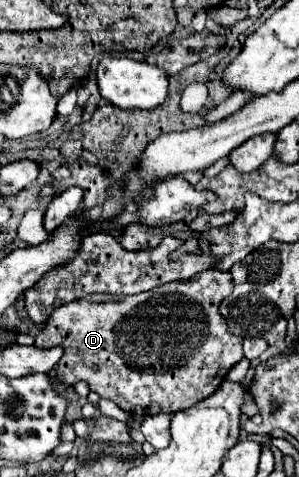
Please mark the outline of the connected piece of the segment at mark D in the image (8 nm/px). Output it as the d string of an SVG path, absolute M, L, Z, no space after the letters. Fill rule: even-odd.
M213 268L197 274L197 278L191 278L189 282L169 282L137 296L85 296L53 310L35 344L39 348L61 346L65 350L61 362L49 372L53 380L59 378L65 386L85 380L93 392L115 402L133 416L175 414L211 396L225 380L227 372L243 360L243 338L231 334L225 318L219 314L219 304L231 290L231 274Z

